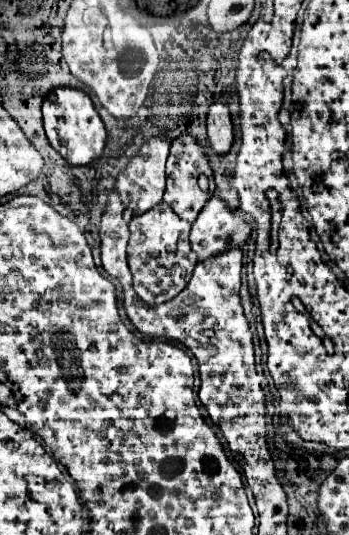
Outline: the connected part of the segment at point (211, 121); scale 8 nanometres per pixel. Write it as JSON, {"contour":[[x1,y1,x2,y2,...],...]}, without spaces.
{"contour":[[215,101,209,107,207,135,209,135,209,145,215,151,219,151,221,155,231,149,231,145,233,145,233,123,231,123,229,105,225,101]]}

